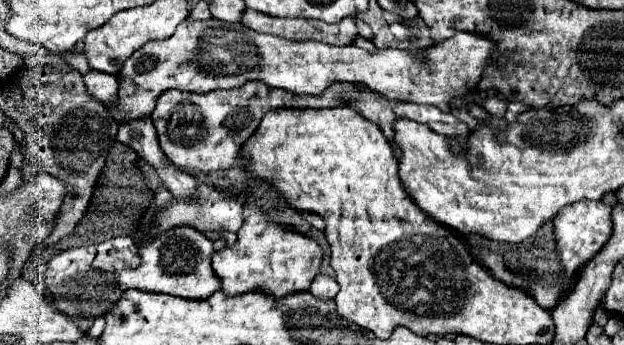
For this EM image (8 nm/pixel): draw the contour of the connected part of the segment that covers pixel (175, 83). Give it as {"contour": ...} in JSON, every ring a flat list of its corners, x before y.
{"contour":[[208,18,208,20,184,20,176,32,172,34,172,38,166,38,166,40,158,40,158,42,146,42,140,50,136,50,122,66,120,74,118,74,118,98,116,98,116,104,114,106,106,106,106,110,112,114,112,118,116,122,130,122,130,120,138,120,138,118,148,118,152,116,152,110,156,106,156,98,166,92,166,90,184,90,184,92,212,92,212,90,218,90,218,88,240,88,244,86,246,82,250,80,260,80,264,82,266,86,272,86,272,88,284,88,284,90,290,90,290,92,296,92,296,94,322,94,334,80,338,82,360,82,364,86,368,86,370,90,374,92,380,92,384,94,386,98,400,98,402,102,416,102,416,104,432,104,432,106,438,106,440,110,448,110,448,102,454,98,454,96,462,96,462,94,468,94,476,88,480,76,482,76,482,70,490,64,490,54,494,50,494,42,488,40,486,36,480,36,480,34,468,34,468,32,456,32,452,38,448,38,446,42,442,44,436,44,432,48,428,48,426,52,422,50,396,50,396,48,388,48,388,50,376,50,376,52,366,52,362,48,356,48,356,46,330,46,330,44,324,44,324,42,292,42,292,40,286,40,286,38,278,38,278,36,270,36,270,34,258,34,242,24,230,24,230,22,220,22,216,18]]}

